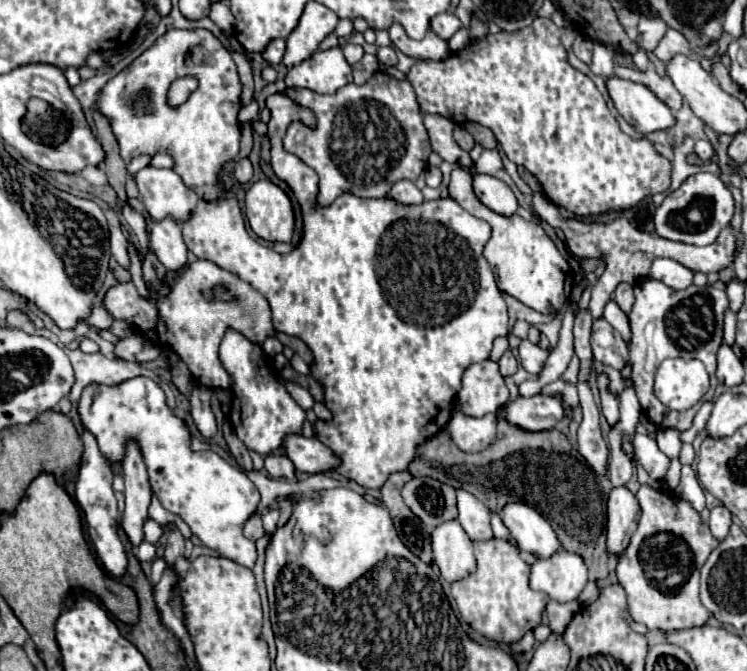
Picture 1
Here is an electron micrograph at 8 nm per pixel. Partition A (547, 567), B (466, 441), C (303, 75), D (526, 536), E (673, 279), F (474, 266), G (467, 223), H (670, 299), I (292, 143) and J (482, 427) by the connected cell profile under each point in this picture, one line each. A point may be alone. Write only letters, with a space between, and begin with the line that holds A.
A
B J
C
D
E
F G
H
I

